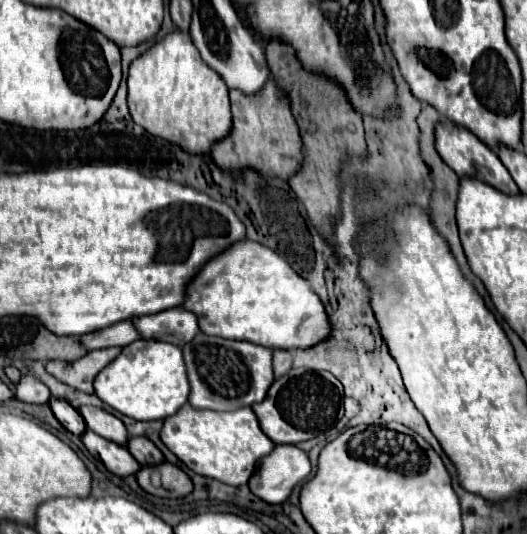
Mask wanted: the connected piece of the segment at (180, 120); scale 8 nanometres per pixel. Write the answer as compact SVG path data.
M174 28L174 32L166 34L160 42L148 46L138 58L130 62L128 68L128 108L138 126L154 136L162 136L170 142L180 144L188 152L210 152L214 140L224 138L230 132L230 102L226 82L218 76L218 72L210 70L202 60L198 48L192 42L188 32Z

